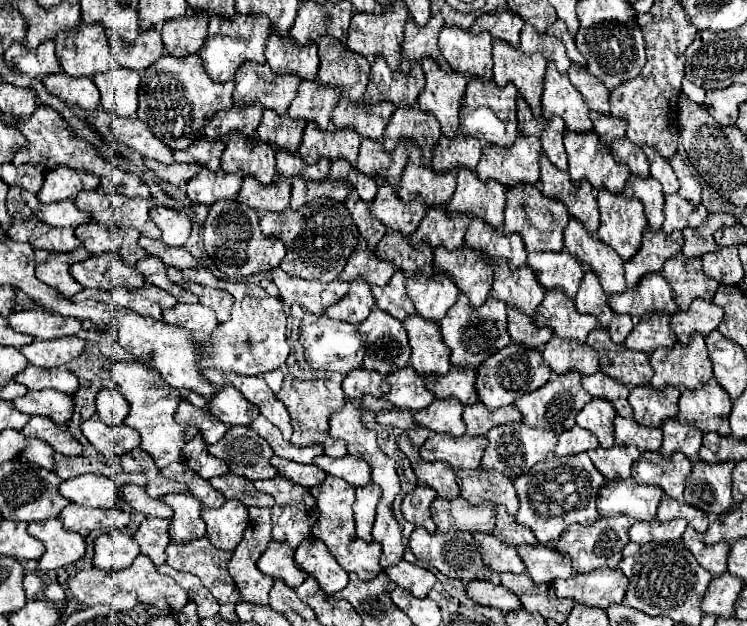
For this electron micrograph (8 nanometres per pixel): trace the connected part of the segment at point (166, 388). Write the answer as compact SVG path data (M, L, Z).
M118 361L112 367L114 377L120 385L122 395L128 399L130 403L130 413L124 419L124 425L136 429L142 437L142 449L146 453L150 453L150 457L154 459L156 467L162 469L174 461L180 459L180 451L182 447L198 433L194 427L182 427L174 421L174 413L176 407L180 405L180 391L172 389L170 385L166 385L156 371L144 367L142 363L134 363L134 361Z

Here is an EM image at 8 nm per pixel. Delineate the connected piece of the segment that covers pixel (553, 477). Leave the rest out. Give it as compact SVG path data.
M586 453L554 457L550 455L546 461L538 463L526 475L520 475L514 481L520 509L516 513L516 523L530 527L536 535L538 543L552 545L560 539L560 535L572 525L592 525L598 519L596 511L596 495L604 483L600 471L592 465Z

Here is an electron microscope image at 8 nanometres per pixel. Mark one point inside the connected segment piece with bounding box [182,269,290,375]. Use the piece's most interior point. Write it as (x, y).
(253, 341)

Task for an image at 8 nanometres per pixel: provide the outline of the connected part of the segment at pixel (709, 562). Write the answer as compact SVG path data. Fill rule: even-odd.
M688 527L682 535L682 541L686 543L686 547L692 551L692 555L696 557L696 561L712 575L722 575L726 571L726 555L730 545L728 543L716 543L716 545L704 545L696 531L692 527Z

